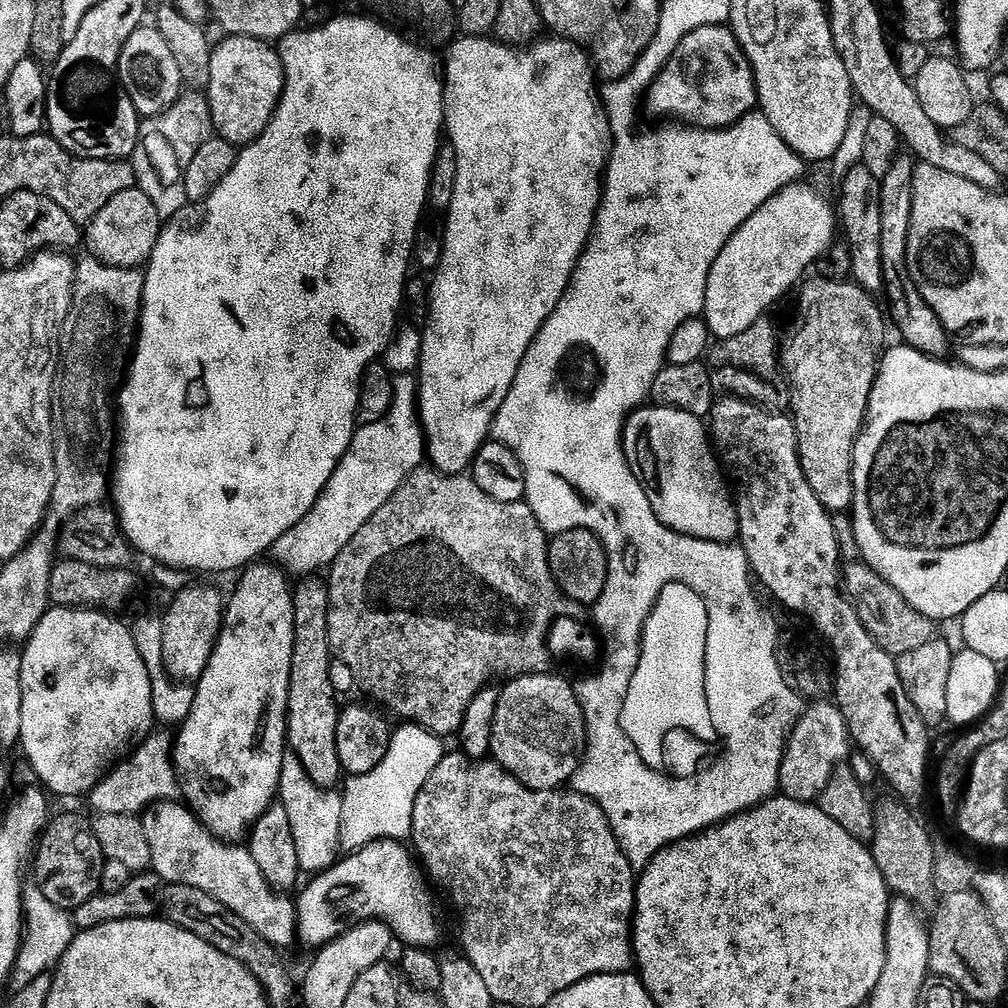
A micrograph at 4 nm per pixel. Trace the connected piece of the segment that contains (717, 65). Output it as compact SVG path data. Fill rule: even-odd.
M714 24L694 30L680 38L680 45L668 57L668 64L661 70L661 74L653 82L647 93L646 102L656 112L664 116L677 116L685 120L685 125L695 126L700 130L719 130L730 128L741 119L743 112L754 108L754 81L750 74L740 76L740 100L738 100L738 84L732 76L732 70L742 67L741 61L729 56L727 47L732 46L734 38L725 29ZM714 56L714 60L710 60ZM706 70L730 70L728 76L706 76Z

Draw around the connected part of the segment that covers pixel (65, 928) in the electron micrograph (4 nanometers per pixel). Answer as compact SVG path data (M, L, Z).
M30 876L23 881L22 902L24 937L16 959L16 966L10 977L10 986L11 988L13 986L16 992L22 992L30 982L45 975L52 967L55 967L76 937L76 929L74 930L74 924L70 918L71 913L67 909L54 906L46 898L46 894L42 894L41 886L35 877Z

